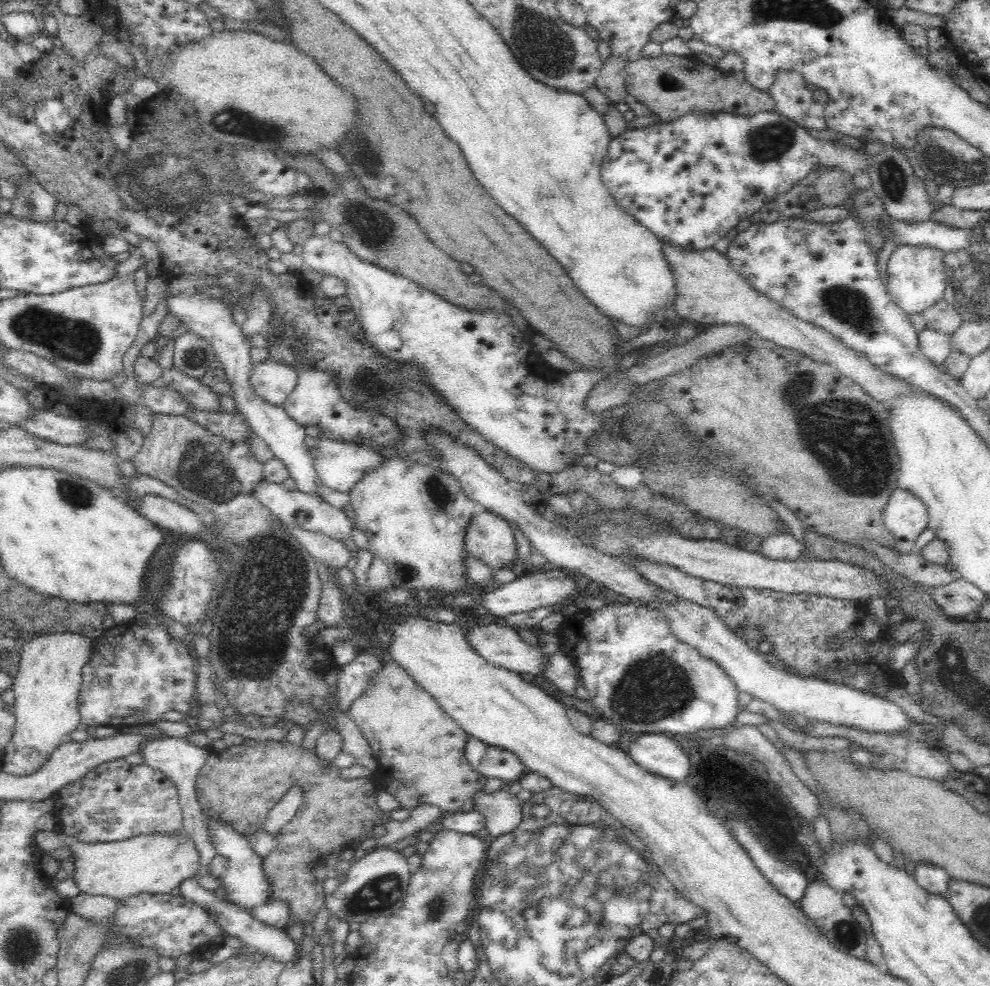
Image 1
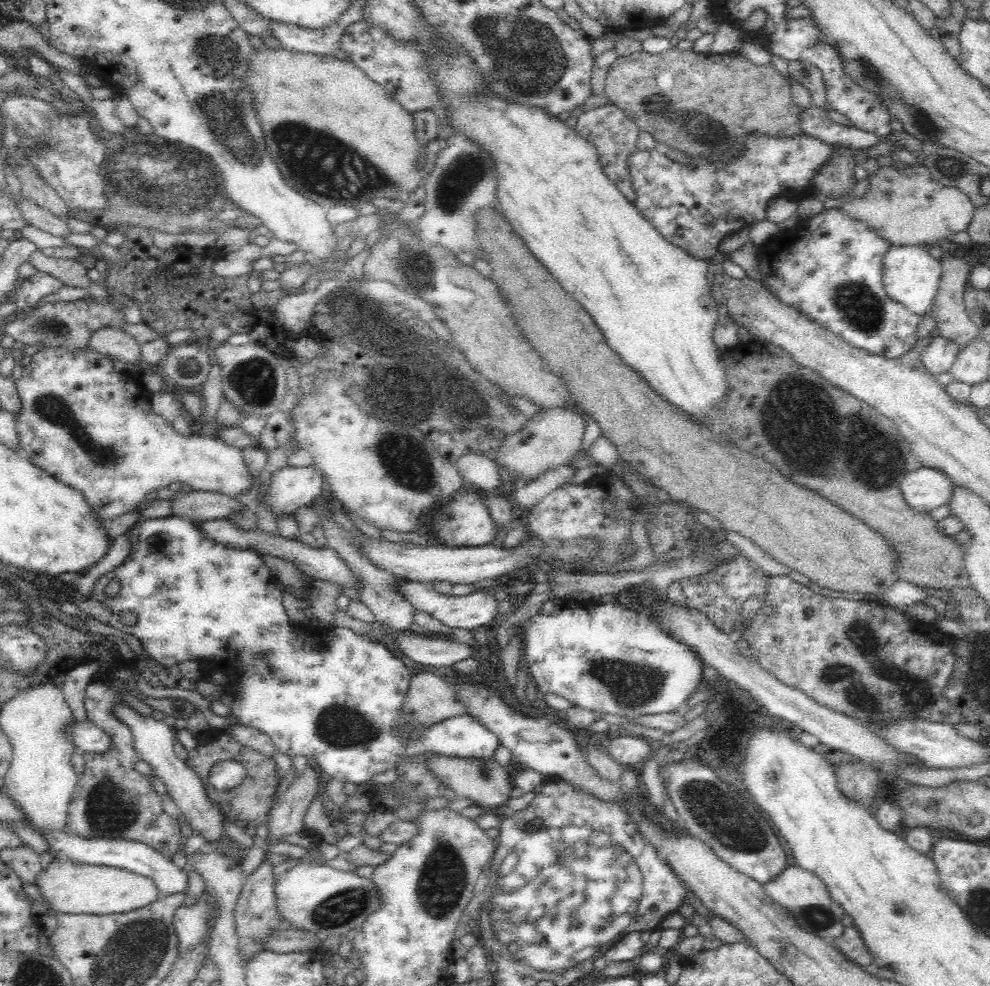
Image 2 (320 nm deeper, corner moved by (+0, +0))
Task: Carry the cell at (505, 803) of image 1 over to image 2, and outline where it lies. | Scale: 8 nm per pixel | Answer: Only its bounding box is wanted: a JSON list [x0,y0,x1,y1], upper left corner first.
[426,753,514,814]

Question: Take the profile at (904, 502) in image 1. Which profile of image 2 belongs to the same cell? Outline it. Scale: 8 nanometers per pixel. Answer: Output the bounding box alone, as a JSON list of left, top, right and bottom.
[900,466,956,512]

